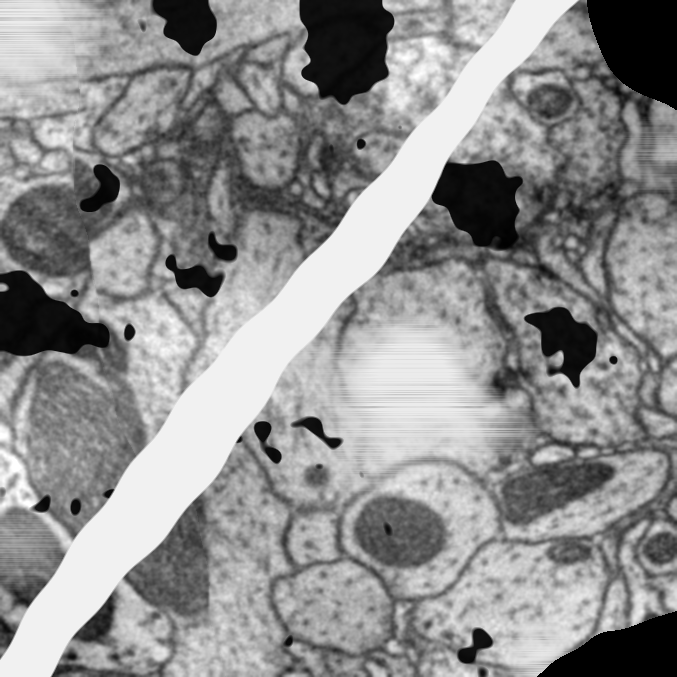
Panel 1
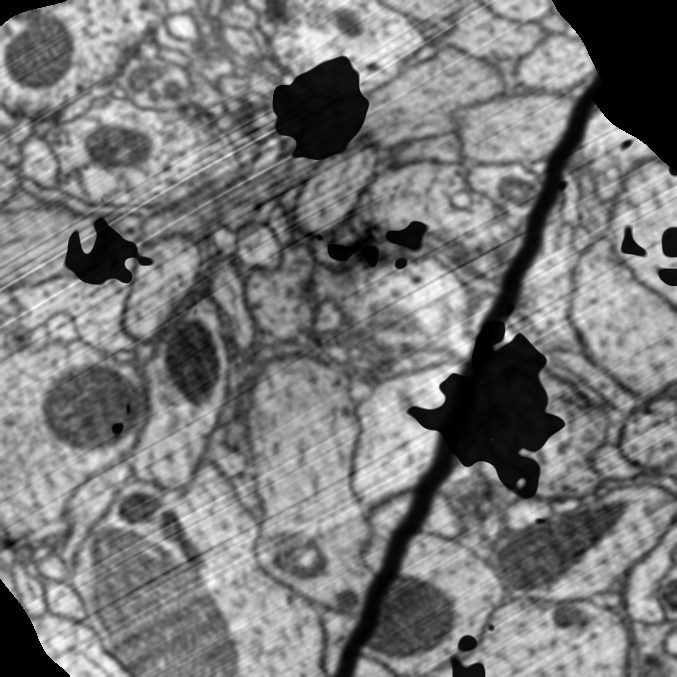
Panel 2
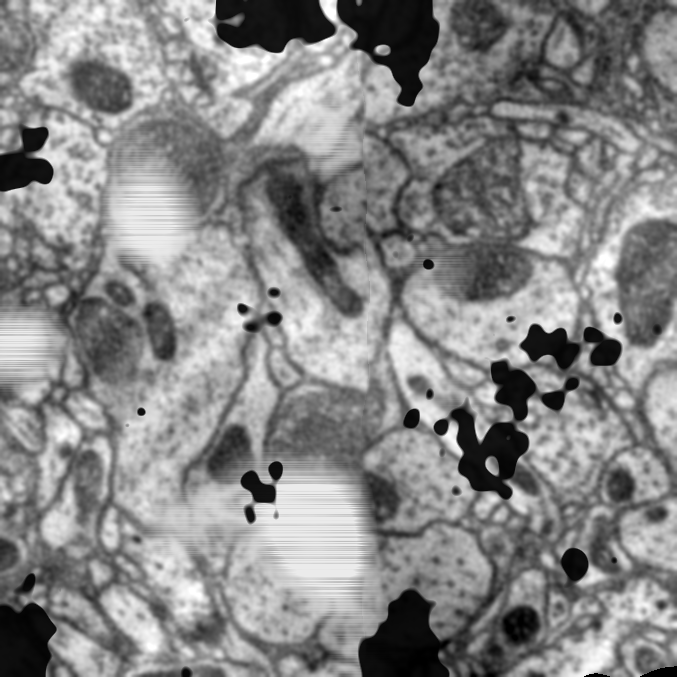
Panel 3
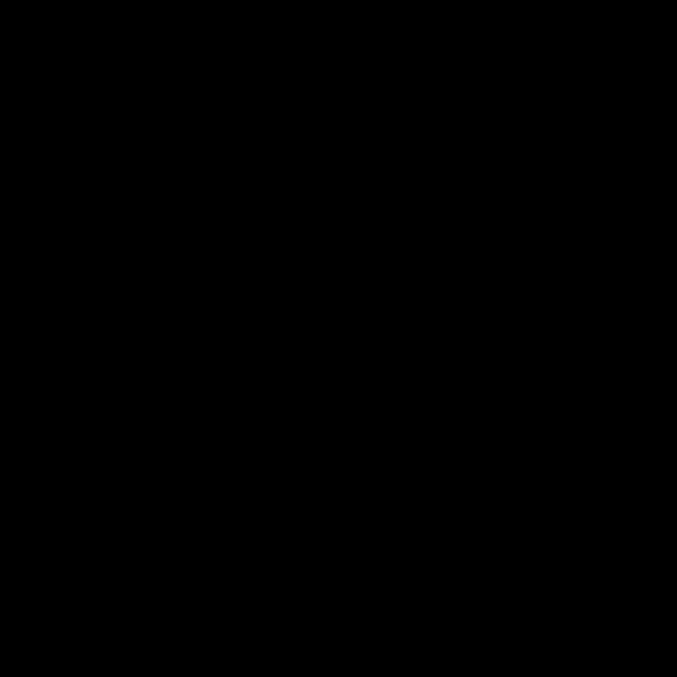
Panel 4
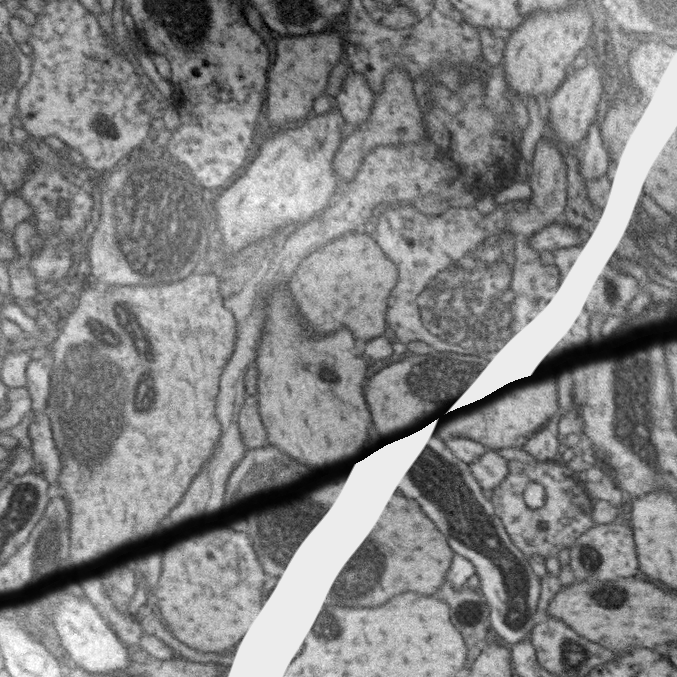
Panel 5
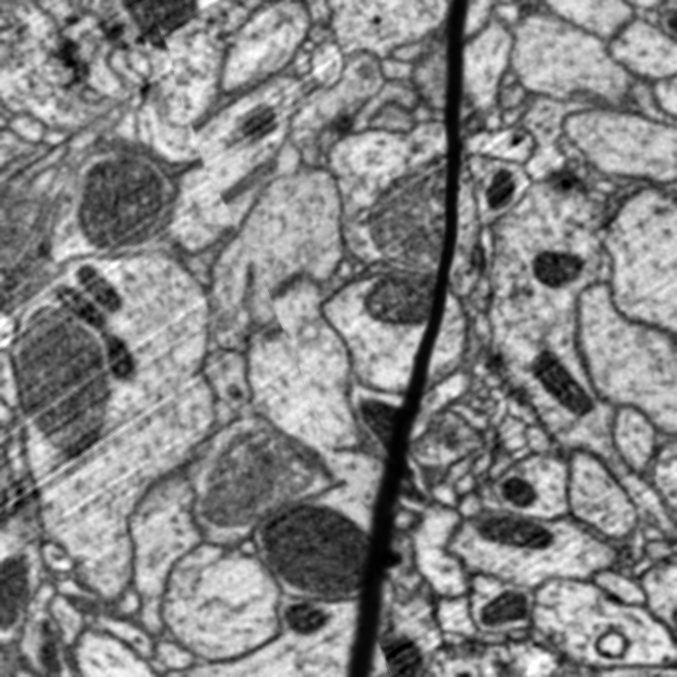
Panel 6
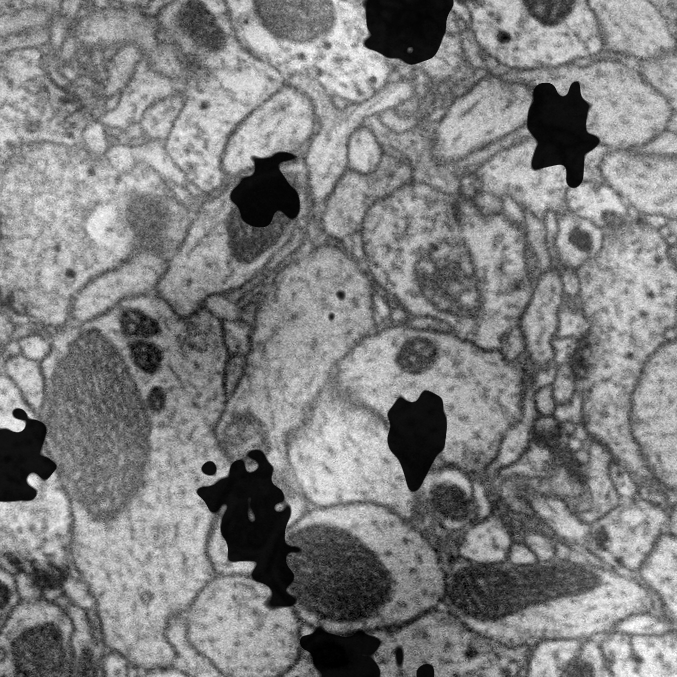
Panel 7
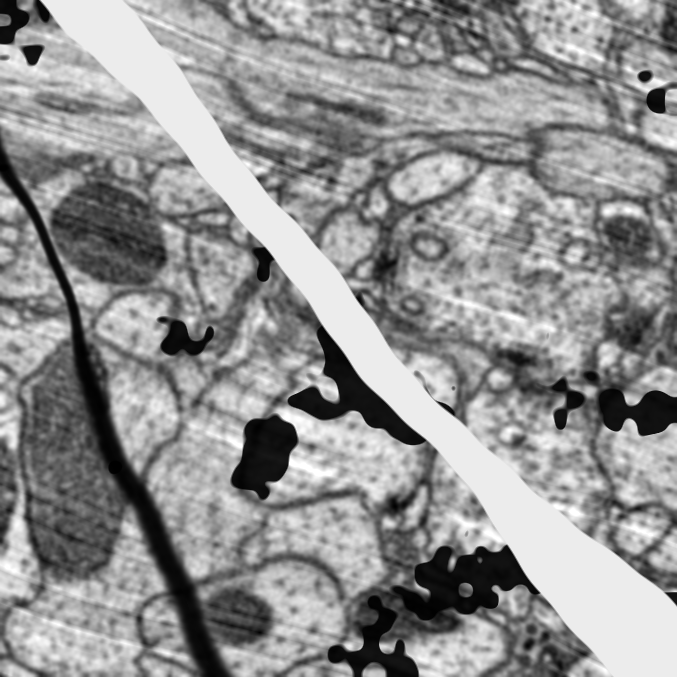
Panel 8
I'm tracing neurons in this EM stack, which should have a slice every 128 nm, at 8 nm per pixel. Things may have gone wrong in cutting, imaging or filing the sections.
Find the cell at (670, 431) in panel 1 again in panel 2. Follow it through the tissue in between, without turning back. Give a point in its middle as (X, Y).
(609, 458)

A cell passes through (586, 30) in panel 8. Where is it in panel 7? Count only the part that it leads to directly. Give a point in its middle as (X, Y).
(528, 6)

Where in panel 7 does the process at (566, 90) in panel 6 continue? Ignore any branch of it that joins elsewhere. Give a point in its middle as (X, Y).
(607, 103)

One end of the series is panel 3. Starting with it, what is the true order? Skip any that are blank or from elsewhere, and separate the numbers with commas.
3, 5, 6, 7, 2, 1, 8

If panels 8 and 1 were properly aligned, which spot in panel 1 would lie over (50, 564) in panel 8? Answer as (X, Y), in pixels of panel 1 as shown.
(174, 622)

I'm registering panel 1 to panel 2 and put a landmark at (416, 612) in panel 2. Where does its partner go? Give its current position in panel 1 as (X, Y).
(421, 529)

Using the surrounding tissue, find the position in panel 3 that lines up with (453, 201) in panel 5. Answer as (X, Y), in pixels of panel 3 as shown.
(457, 99)

